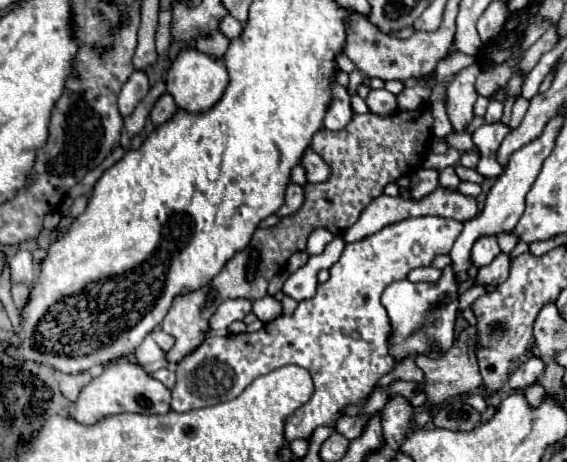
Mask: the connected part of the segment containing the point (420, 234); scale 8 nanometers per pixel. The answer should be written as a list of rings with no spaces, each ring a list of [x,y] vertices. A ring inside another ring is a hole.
[[[420,216],[420,218],[406,218],[402,222],[390,224],[380,232],[360,240],[346,244],[342,250],[340,260],[330,268],[330,278],[324,284],[318,284],[318,292],[310,300],[302,300],[292,314],[284,314],[270,324],[264,324],[262,330],[254,334],[218,334],[204,340],[190,356],[186,356],[176,366],[176,384],[172,392],[172,410],[188,412],[196,408],[214,406],[228,400],[234,400],[244,392],[248,384],[252,384],[258,376],[268,374],[286,364],[298,364],[306,368],[314,380],[314,394],[310,402],[300,406],[288,420],[286,420],[286,438],[292,442],[296,438],[310,438],[318,426],[336,426],[342,410],[350,404],[366,404],[370,394],[374,392],[378,380],[396,368],[396,358],[390,356],[390,336],[392,324],[388,322],[388,312],[380,304],[380,296],[384,288],[396,280],[408,276],[410,270],[418,266],[430,266],[438,254],[448,254],[454,240],[462,232],[460,222],[452,222],[452,218],[436,218],[436,216]],[[420,242],[424,246],[420,256],[410,252],[410,246]]]

